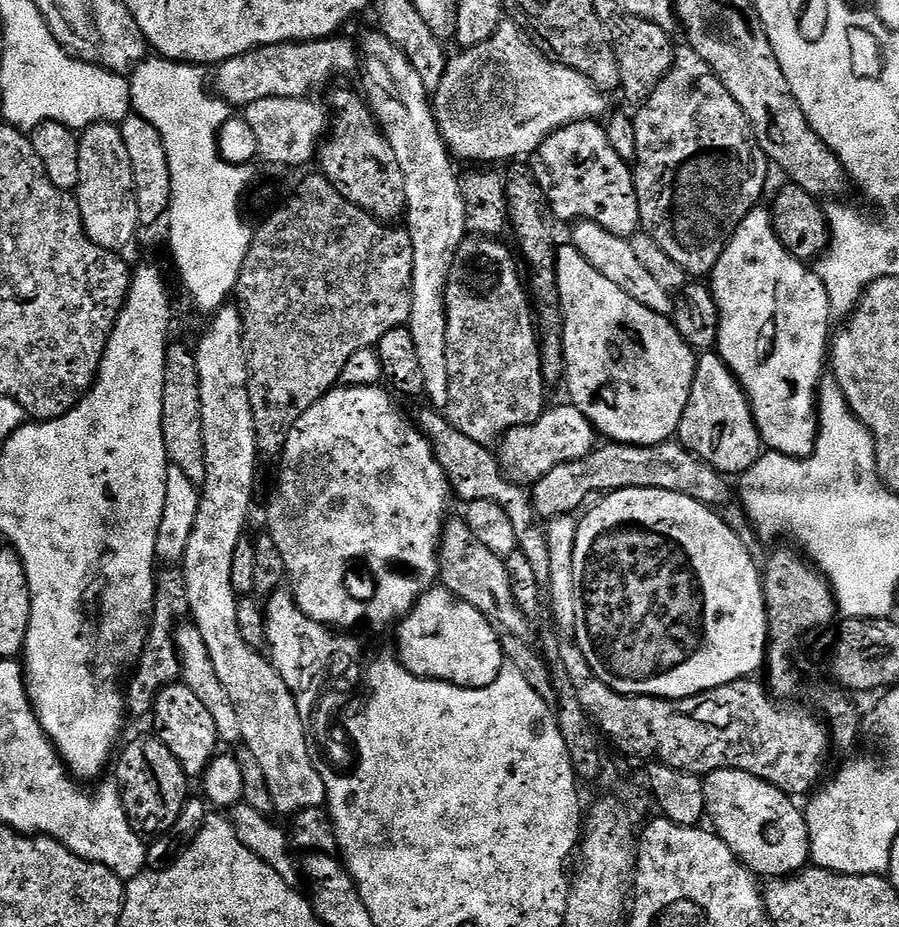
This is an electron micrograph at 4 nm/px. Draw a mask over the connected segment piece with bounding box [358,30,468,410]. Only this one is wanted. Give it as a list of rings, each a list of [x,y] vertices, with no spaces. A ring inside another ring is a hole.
[[[372,30],[364,44],[362,40],[358,52],[364,72],[363,95],[406,178],[404,211],[406,227],[414,246],[412,309],[406,327],[414,338],[427,403],[437,410],[444,410],[450,402],[450,370],[446,362],[448,311],[444,295],[454,258],[468,232],[461,177],[456,176],[456,168],[452,165],[454,157],[440,137],[430,90],[422,86],[422,78],[414,70],[410,58],[406,58],[406,54],[402,54],[402,50],[398,50],[398,46],[394,46],[394,42],[378,30]]]

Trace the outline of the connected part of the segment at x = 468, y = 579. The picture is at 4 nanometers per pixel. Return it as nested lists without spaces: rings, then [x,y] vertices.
[[[464,518],[449,519],[444,525],[438,553],[438,580],[443,587],[462,598],[462,602],[470,602],[470,606],[492,621],[497,629],[509,636],[528,636],[530,618],[522,614],[522,610],[518,610],[518,602],[514,602],[506,560],[478,542]]]

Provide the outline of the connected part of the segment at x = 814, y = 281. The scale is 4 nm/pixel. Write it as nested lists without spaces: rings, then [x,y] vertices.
[[[758,206],[744,219],[742,226],[738,226],[734,238],[710,273],[710,287],[720,311],[716,348],[752,404],[763,447],[782,456],[797,458],[808,456],[816,448],[818,389],[830,356],[828,323],[834,319],[826,286],[819,275],[808,268],[811,267],[805,261],[794,258],[786,246],[782,246],[772,225],[771,211]]]

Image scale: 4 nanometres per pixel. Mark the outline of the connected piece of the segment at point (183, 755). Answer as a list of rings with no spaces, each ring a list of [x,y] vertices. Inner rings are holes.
[[[182,682],[163,688],[150,713],[150,721],[156,727],[154,736],[165,744],[181,764],[189,778],[203,776],[206,766],[217,755],[218,741],[214,730],[214,717],[206,710],[206,705]]]

